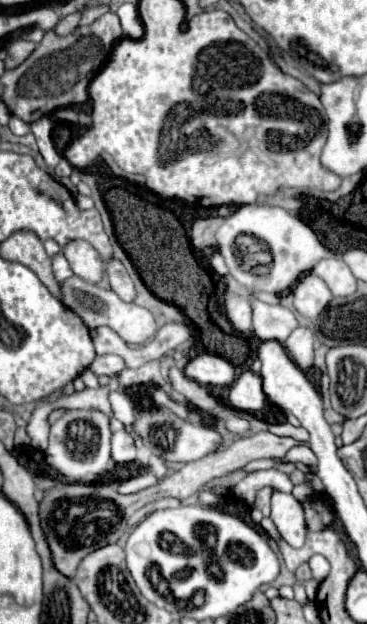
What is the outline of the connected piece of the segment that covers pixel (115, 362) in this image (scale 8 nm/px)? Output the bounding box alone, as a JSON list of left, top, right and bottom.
[90,354,126,376]

